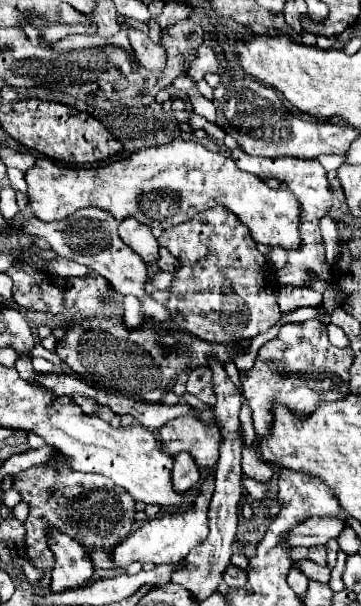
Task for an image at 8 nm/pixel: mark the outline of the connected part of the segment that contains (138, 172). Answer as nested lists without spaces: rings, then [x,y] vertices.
[[[174,139],[168,145],[152,147],[152,149],[140,149],[138,153],[132,153],[128,159],[102,165],[102,167],[68,167],[58,165],[52,159],[38,157],[34,167],[24,173],[24,179],[28,183],[28,205],[32,207],[34,217],[40,221],[58,221],[68,215],[72,215],[78,209],[84,207],[98,207],[106,209],[114,215],[114,219],[122,221],[124,217],[136,217],[144,219],[148,227],[174,227],[178,223],[184,223],[186,219],[212,209],[216,205],[228,207],[252,233],[256,243],[266,243],[270,247],[284,247],[284,249],[298,249],[300,247],[300,205],[298,199],[286,189],[270,189],[260,177],[240,171],[236,163],[230,157],[218,155],[208,151],[204,145],[184,139]]]

